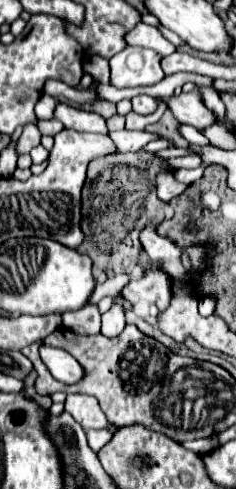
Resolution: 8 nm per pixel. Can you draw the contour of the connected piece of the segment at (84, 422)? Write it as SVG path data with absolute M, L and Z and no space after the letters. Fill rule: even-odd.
M68 395L64 401L64 409L82 425L84 431L110 429L106 415L102 413L96 399L90 395Z

